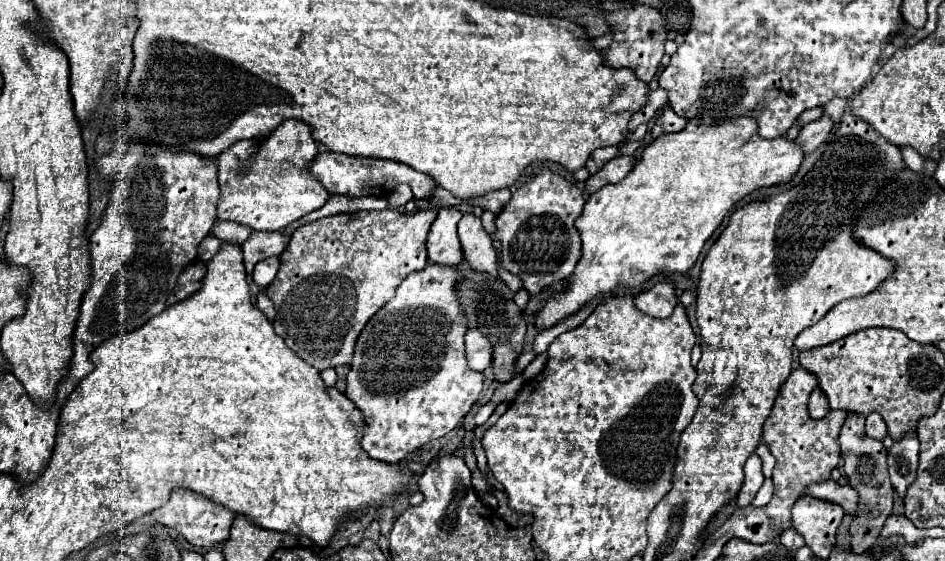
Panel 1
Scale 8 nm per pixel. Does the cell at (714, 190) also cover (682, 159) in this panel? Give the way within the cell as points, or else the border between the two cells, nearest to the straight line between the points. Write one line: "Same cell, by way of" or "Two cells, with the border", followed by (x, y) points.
Same cell, by way of (698, 180)

